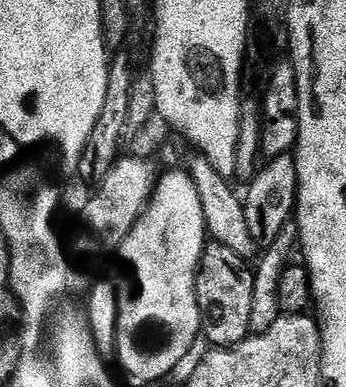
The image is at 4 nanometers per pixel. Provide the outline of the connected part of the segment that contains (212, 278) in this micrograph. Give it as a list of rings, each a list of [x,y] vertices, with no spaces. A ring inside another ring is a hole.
[[[216,241],[206,242],[205,251],[201,254],[201,267],[197,270],[197,300],[203,320],[204,338],[213,342],[214,348],[235,346],[248,339],[251,332],[251,305],[253,304],[253,277],[254,268],[242,255],[235,253],[235,249],[229,249],[227,245]]]

